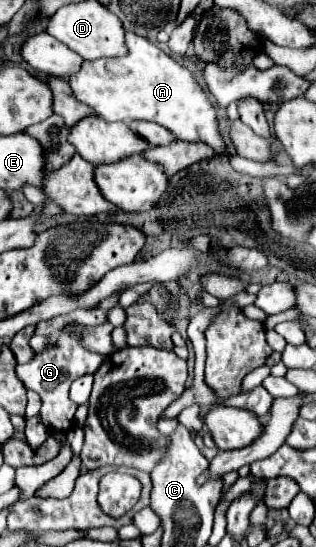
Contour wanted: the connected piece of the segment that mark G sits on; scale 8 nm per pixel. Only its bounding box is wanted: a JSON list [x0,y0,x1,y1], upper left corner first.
[16,324,98,432]

